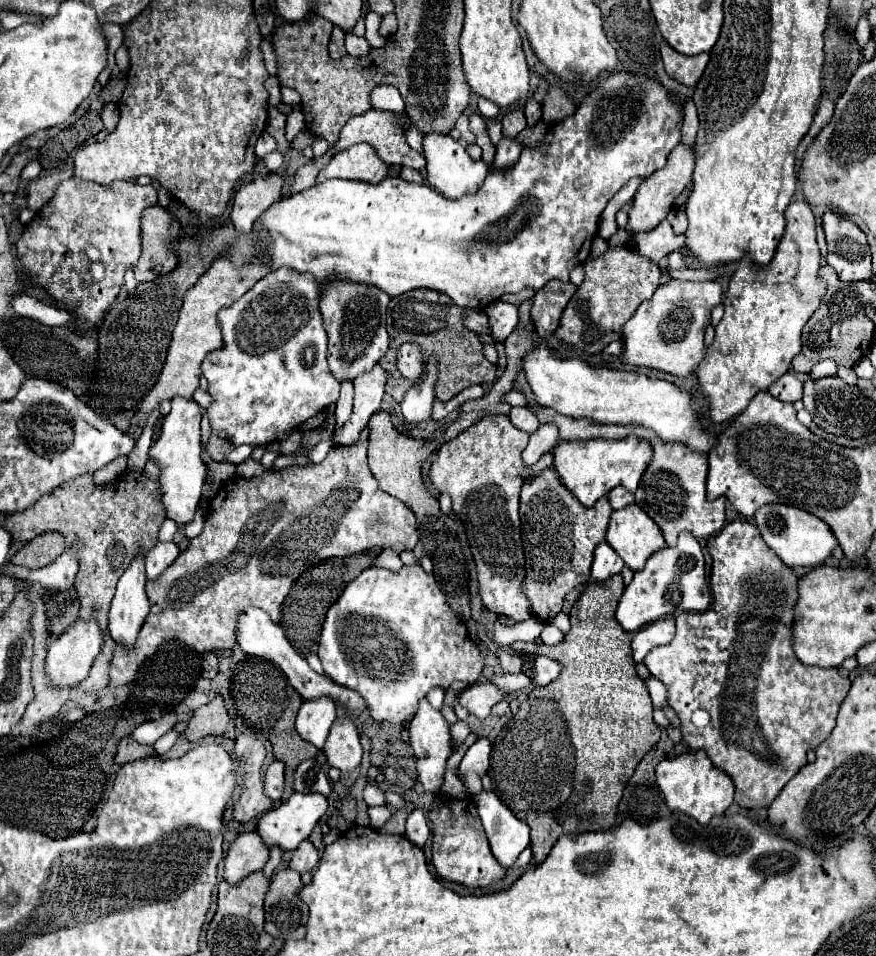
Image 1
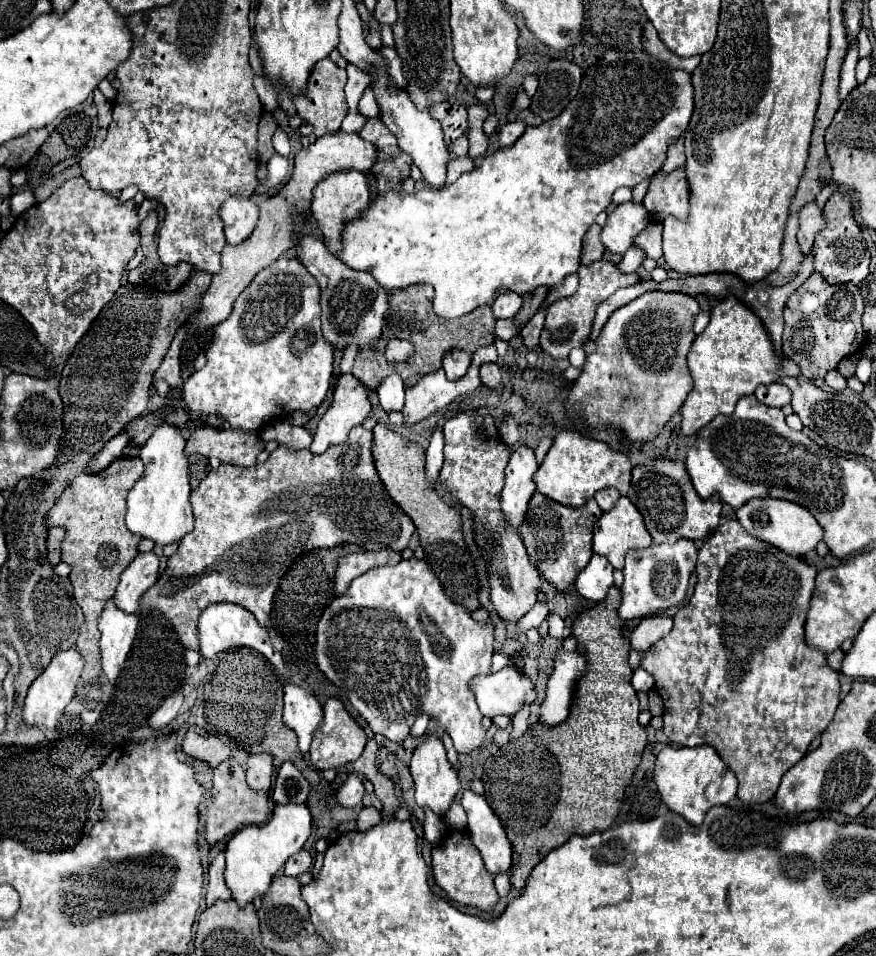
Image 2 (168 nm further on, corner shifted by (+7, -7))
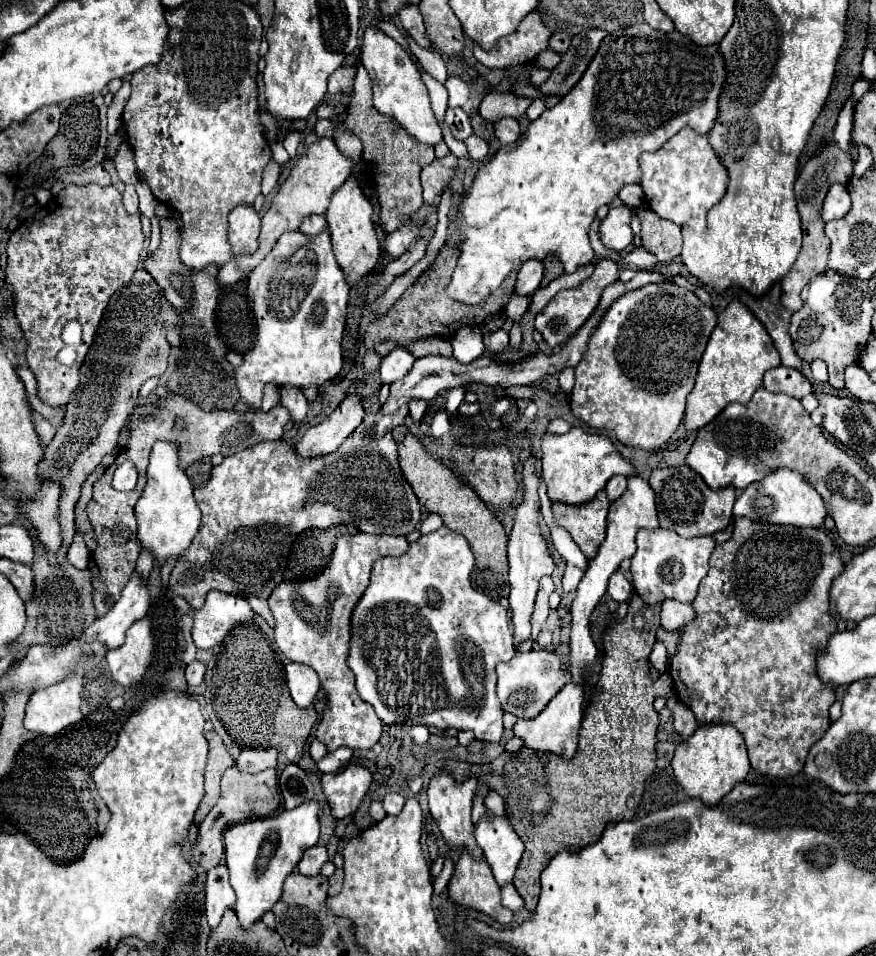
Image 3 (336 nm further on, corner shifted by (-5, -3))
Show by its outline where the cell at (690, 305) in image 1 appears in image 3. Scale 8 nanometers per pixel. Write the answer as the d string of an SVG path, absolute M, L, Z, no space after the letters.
M672 282L648 284L648 286L644 286L644 288L638 288L638 290L632 290L632 292L624 294L624 296L620 296L620 298L608 308L608 312L604 314L602 322L598 324L596 332L594 332L592 338L590 338L590 344L588 344L588 350L586 350L582 362L576 366L576 384L574 384L574 390L570 392L570 408L572 408L572 414L574 414L576 418L580 418L582 422L586 422L588 426L592 426L592 428L614 432L616 438L618 438L622 444L626 444L626 446L638 446L638 448L646 448L646 450L654 450L654 448L664 446L664 444L670 440L670 436L676 432L678 424L680 424L682 418L684 418L686 398L688 398L688 394L690 394L692 388L694 388L698 364L700 364L702 352L704 352L704 348L706 348L706 342L708 342L708 338L710 338L714 326L716 326L716 312L714 312L712 308L704 306L704 304L700 302L700 298L698 298L694 292L690 292L690 290L686 290L686 288L680 288L680 286L672 284Z

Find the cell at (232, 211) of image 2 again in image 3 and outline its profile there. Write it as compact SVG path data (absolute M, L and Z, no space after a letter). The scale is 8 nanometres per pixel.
M240 204L236 206L236 210L232 210L232 214L228 216L228 236L234 254L240 254L244 250L254 252L258 248L260 214L254 210L254 206Z

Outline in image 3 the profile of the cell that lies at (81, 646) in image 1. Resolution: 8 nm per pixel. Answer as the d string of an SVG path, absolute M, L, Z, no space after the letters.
M78 674L36 690L26 706L26 730L54 736L60 730L80 722L80 692L82 676Z

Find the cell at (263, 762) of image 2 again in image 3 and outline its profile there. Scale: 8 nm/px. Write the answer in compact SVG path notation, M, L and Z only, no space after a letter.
M244 748L240 752L240 756L236 758L236 764L250 772L250 774L258 774L262 770L268 770L268 768L276 768L276 762L278 762L278 750L262 750L262 748Z

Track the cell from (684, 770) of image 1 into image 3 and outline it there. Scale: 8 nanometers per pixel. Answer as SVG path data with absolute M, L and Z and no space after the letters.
M730 724L702 726L688 740L676 746L672 770L688 798L700 798L706 806L716 806L736 784L744 782L750 772L750 762L742 736Z

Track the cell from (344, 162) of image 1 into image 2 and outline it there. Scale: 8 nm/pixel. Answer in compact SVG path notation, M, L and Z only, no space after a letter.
M344 170L340 174L332 174L324 178L316 188L314 188L314 200L312 200L312 216L316 216L316 222L324 234L324 244L326 248L336 256L340 252L340 234L344 232L344 226L352 220L356 220L364 208L370 202L370 192L368 192L368 180L362 172L358 170Z

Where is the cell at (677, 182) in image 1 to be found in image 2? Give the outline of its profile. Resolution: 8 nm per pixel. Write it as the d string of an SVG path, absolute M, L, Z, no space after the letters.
M620 204L608 214L608 220L600 232L600 240L608 252L624 254L632 246L634 236L642 232L648 222L650 214L646 214L642 204Z

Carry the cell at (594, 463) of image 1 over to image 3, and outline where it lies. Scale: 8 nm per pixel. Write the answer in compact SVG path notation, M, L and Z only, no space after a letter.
M572 428L566 434L544 434L542 438L542 478L548 486L548 498L564 504L586 504L604 490L606 482L616 476L632 476L634 466L620 456L608 436L588 434L582 428Z

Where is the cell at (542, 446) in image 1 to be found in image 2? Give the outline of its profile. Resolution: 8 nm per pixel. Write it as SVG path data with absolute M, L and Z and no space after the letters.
M520 446L512 452L510 462L506 466L506 484L500 502L506 522L516 534L520 534L520 524L528 512L528 502L536 492L536 486L532 482L532 474L536 470L538 464L532 448Z

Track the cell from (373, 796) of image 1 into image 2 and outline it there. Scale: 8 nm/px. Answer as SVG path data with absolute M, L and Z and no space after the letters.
M350 774L346 782L336 790L336 802L346 808L354 808L356 804L360 804L362 796L364 796L364 786L356 774Z

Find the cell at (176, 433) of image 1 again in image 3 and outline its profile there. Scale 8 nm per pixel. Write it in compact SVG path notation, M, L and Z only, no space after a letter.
M156 442L146 470L146 488L136 504L138 540L154 554L154 560L164 564L168 558L178 558L198 532L202 512L194 500L194 488L186 470L180 466L180 446L174 442Z

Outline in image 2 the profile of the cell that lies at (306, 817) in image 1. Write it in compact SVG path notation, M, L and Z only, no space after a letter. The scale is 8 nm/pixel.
M288 804L276 806L272 818L266 824L250 824L238 830L224 848L226 854L226 870L224 880L228 890L232 892L232 900L244 908L256 896L264 896L270 888L274 874L286 864L290 856L302 850L312 830L312 816L306 804Z

